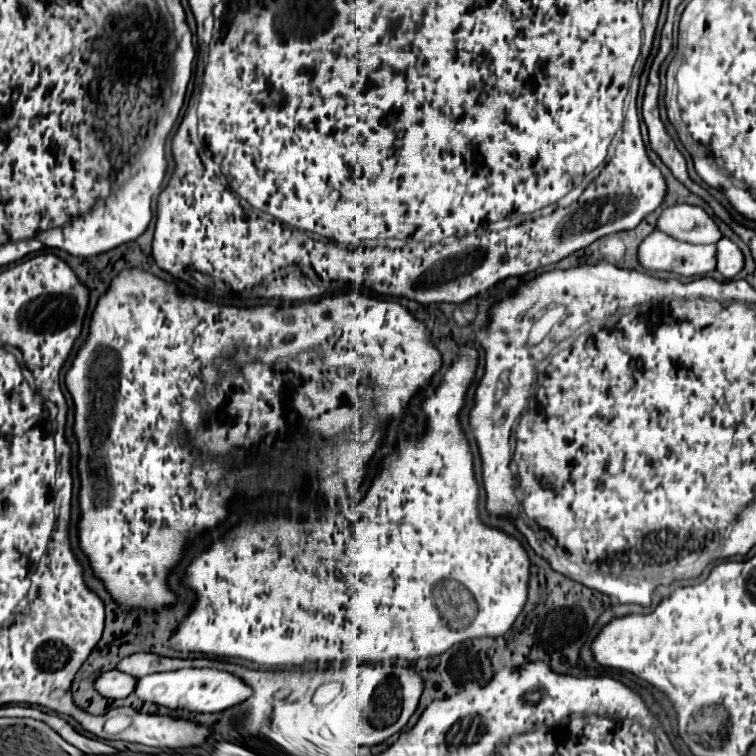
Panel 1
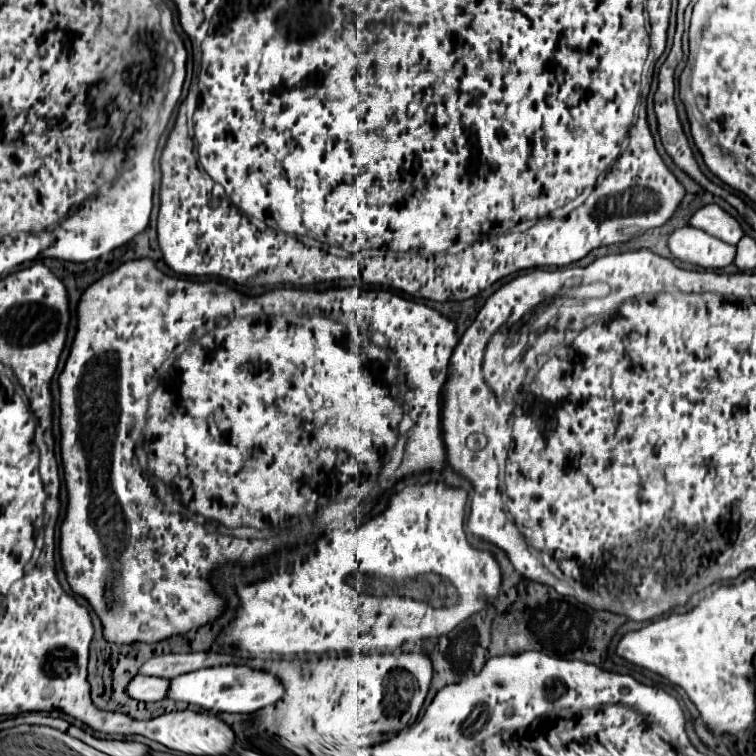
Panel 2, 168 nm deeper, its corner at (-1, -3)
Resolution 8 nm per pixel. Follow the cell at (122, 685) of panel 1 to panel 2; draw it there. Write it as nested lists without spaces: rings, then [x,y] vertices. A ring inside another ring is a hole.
[[[135,676],[127,684],[127,694],[141,702],[157,702],[165,698],[163,694],[167,694],[167,686],[169,686],[169,680],[163,680],[163,678]]]

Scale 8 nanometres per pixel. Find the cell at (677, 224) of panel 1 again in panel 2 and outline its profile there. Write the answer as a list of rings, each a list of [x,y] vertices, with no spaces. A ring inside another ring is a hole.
[[[709,204],[703,206],[701,210],[697,210],[691,220],[689,226],[695,226],[727,244],[737,244],[739,238],[743,236],[743,230],[739,226],[737,220],[733,220],[725,210],[721,210],[717,204]]]

